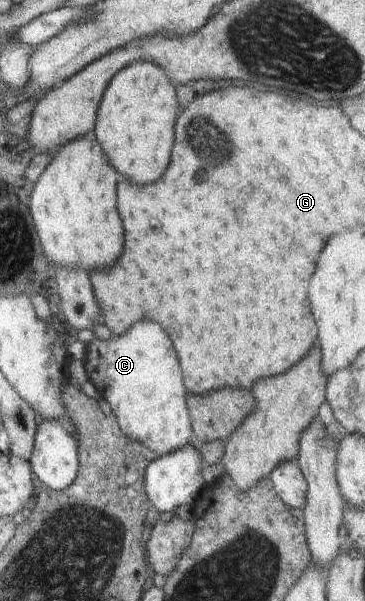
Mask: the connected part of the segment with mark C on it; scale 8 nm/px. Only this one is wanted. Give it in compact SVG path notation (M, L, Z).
M141 321L129 327L123 335L111 335L107 340L98 340L87 343L90 349L84 361L84 368L88 381L93 383L100 395L109 403L112 413L116 417L120 430L143 446L154 451L157 455L167 455L183 449L189 445L192 427L186 403L186 389L179 377L177 353L165 335L165 331L153 321Z

